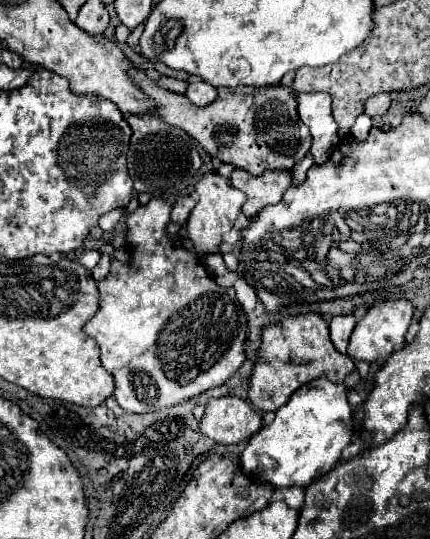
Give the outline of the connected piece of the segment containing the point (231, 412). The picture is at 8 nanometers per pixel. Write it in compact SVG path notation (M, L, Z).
M236 396L210 398L200 430L218 444L240 444L262 428L262 416Z

